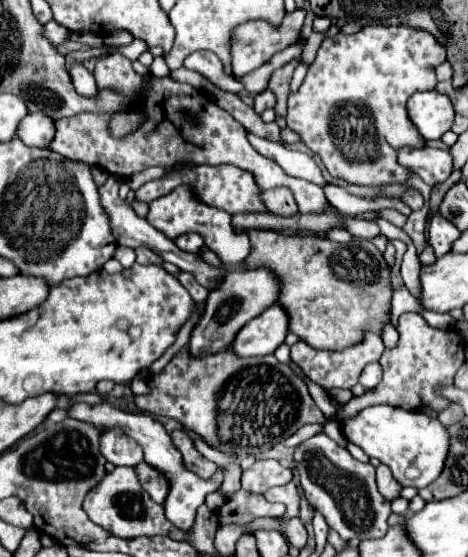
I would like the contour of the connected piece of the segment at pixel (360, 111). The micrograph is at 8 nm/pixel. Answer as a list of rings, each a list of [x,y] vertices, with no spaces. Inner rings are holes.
[[[368,25],[356,34],[336,34],[324,38],[316,60],[310,64],[302,86],[288,96],[288,128],[294,130],[302,144],[318,154],[334,178],[342,178],[354,184],[392,184],[406,182],[410,172],[398,164],[396,154],[402,146],[422,148],[418,130],[408,122],[406,100],[414,92],[436,88],[436,66],[446,60],[444,48],[432,34],[414,30],[408,26]]]

